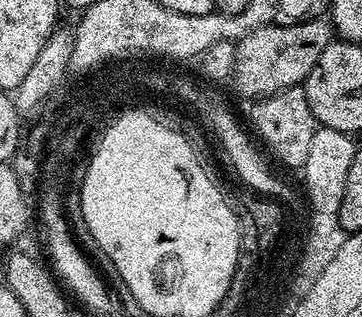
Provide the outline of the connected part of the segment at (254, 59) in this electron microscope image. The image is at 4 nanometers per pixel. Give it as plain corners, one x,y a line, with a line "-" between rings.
326,17
291,20
287,26
261,26
240,38
235,50
235,86
250,100
268,98
291,86
302,84
313,72
313,64
333,40
333,27

